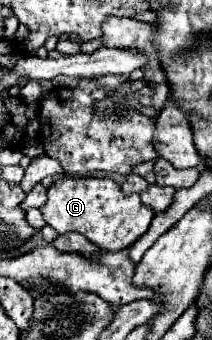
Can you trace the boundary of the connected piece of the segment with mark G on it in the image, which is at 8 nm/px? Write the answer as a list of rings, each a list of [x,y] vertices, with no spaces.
[[[62,178],[48,188],[48,202],[40,206],[46,224],[58,234],[80,232],[104,252],[132,246],[150,226],[154,210],[144,206],[138,194],[126,196],[110,178]]]

